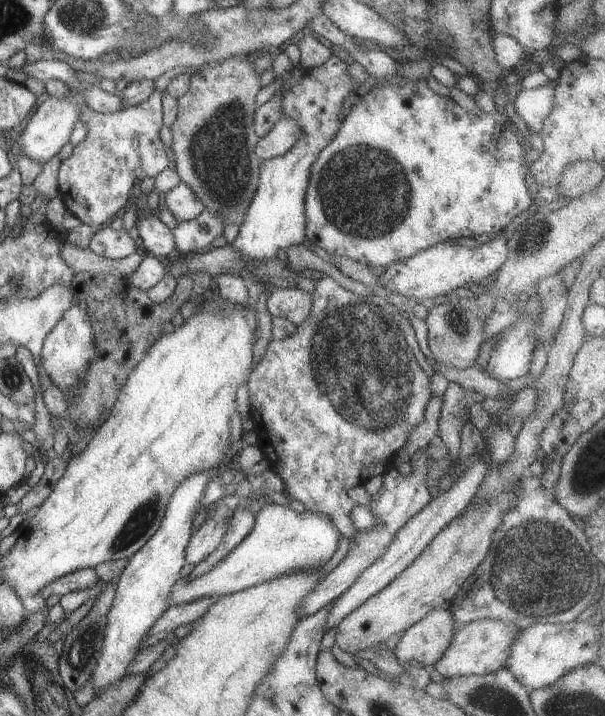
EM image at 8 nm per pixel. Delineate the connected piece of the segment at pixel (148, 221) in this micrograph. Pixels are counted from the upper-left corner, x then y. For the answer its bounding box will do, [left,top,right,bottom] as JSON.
[135,211,176,259]

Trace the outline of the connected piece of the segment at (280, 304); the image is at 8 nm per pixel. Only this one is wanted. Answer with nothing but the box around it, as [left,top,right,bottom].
[267,287,313,325]

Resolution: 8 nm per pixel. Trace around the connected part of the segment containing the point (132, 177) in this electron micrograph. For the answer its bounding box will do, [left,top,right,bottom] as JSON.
[59,92,171,225]

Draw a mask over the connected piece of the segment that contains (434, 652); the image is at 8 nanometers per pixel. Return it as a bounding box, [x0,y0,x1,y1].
[394,606,457,669]

